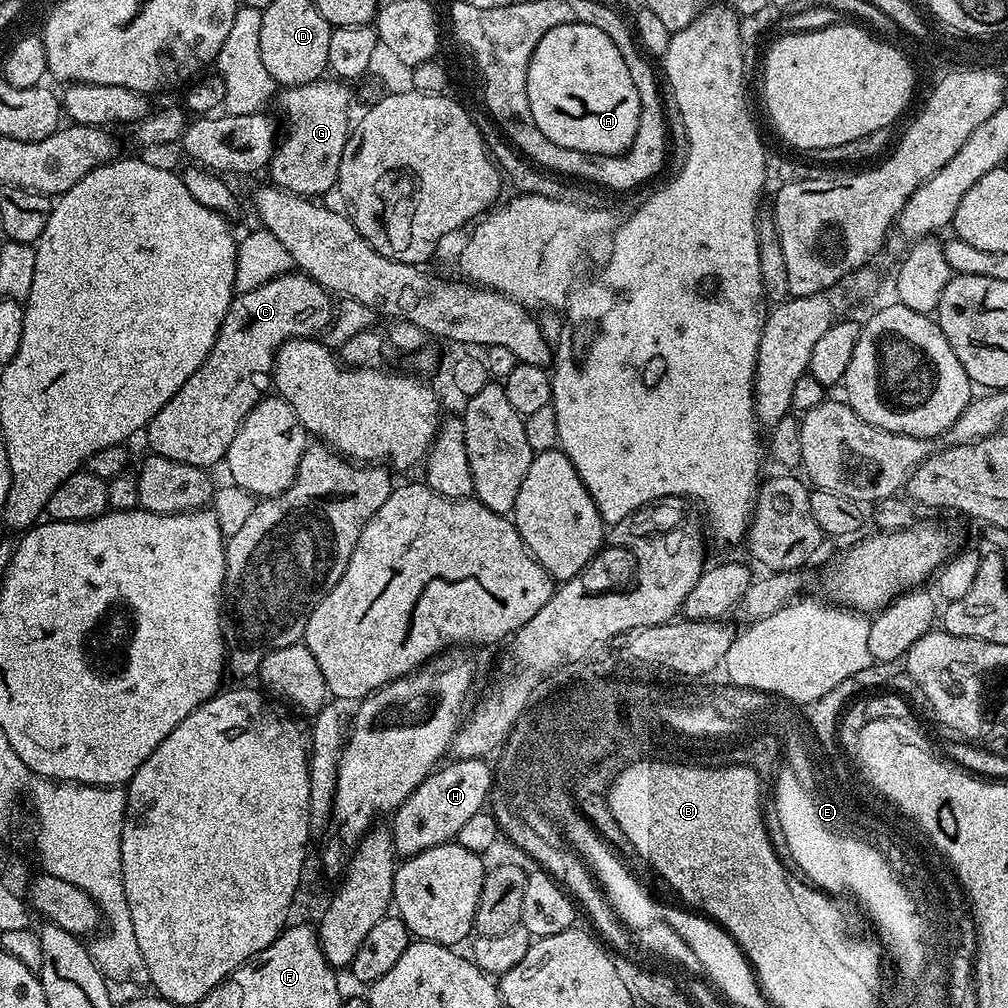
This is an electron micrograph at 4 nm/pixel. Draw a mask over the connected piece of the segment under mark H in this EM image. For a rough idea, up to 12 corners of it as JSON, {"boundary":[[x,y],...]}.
{"boundary":[[453,759],[391,817],[401,857],[455,841],[485,811],[493,765]]}

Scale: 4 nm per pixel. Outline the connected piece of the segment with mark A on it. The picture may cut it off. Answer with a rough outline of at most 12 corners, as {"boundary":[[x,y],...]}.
{"boundary":[[554,26],[528,67],[550,142],[620,156],[639,94],[596,26]]}

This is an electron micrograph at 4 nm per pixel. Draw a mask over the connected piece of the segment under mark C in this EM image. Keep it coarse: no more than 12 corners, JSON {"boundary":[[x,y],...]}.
{"boundary":[[299,270],[233,295],[149,449],[205,470],[273,387],[333,297]]}

